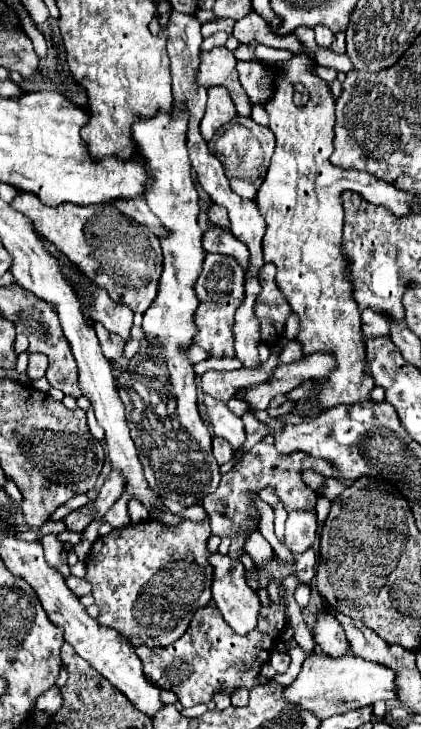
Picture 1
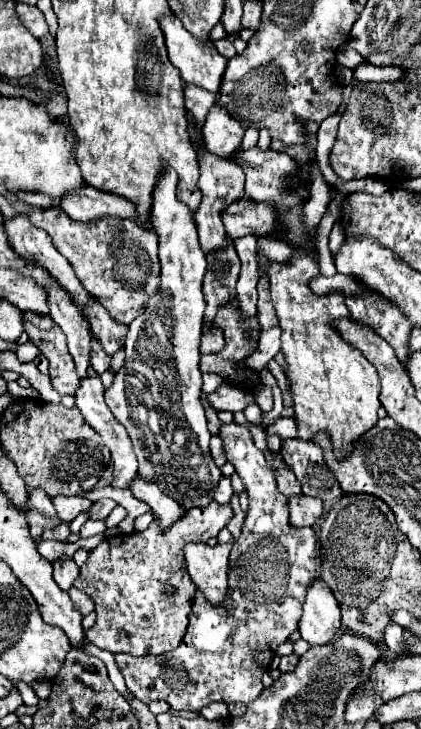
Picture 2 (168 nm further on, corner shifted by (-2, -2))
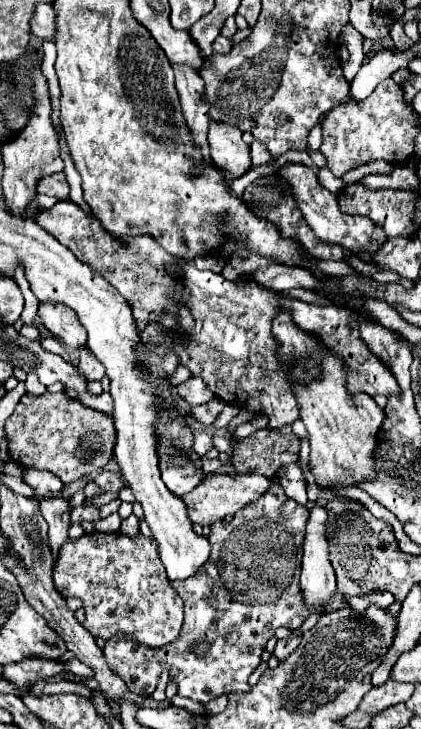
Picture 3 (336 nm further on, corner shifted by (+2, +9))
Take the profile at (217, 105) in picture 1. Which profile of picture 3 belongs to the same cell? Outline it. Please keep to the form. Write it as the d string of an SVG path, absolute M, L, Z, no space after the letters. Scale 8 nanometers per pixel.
M211 122L209 126L211 160L219 170L233 174L233 178L239 178L253 168L249 144L241 140L241 134L243 132L235 126L217 122Z

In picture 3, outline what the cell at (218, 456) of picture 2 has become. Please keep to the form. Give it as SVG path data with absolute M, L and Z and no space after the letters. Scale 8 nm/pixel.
M199 432L193 436L193 450L199 454L199 456L205 456L209 450L211 450L211 436L207 432Z

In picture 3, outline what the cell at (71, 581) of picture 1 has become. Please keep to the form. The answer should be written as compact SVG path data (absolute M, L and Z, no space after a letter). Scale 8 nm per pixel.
M53 496L53 498L43 498L39 502L41 514L49 524L49 546L53 550L53 554L57 556L59 546L69 538L67 530L69 530L69 516L71 516L71 508L69 508L69 500L61 498L61 496Z

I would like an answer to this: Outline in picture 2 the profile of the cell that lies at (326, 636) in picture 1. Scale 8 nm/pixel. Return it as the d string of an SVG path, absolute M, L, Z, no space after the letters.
M313 581L307 591L299 631L309 645L329 643L341 631L341 611L337 599L323 581Z

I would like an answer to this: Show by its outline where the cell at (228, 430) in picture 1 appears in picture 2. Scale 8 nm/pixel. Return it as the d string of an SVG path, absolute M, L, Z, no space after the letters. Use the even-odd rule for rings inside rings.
M221 423L221 429L219 429L219 437L223 439L223 449L227 453L227 459L229 463L233 463L233 467L237 469L237 473L241 475L245 487L247 487L247 495L249 495L249 513L245 517L245 523L243 523L243 533L239 537L237 543L233 543L233 549L231 549L231 557L229 557L229 591L231 593L237 593L237 609L235 611L223 611L223 609L215 609L201 593L195 595L195 601L193 601L193 609L189 613L189 627L187 627L187 633L183 637L183 643L175 649L175 651L169 651L167 655L145 655L145 657L133 657L133 655L127 655L127 653L117 653L115 655L115 661L125 677L125 683L129 687L129 691L143 703L151 703L155 699L163 699L171 705L171 709L177 709L177 711L199 711L203 707L207 707L209 703L215 703L215 701L225 701L225 703L235 703L235 701L241 701L241 703L251 703L257 699L257 695L263 691L263 683L261 683L261 677L263 673L267 673L271 661L273 661L273 655L275 655L275 649L289 639L289 635L297 629L297 623L299 623L299 615L301 615L301 607L303 607L303 599L307 595L307 587L309 583L313 583L315 579L315 555L317 555L317 539L315 539L315 531L311 527L303 527L303 529L293 529L289 525L289 511L287 511L287 497L281 495L275 487L275 477L263 457L263 453L255 447L255 441L249 433L247 427L241 427L237 423ZM243 583L253 583L251 591L243 591Z

